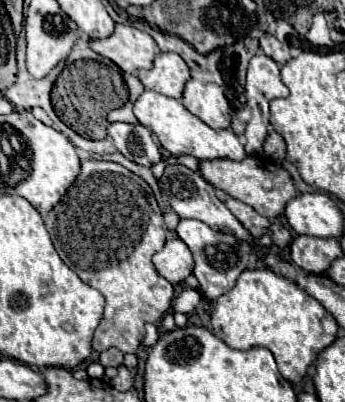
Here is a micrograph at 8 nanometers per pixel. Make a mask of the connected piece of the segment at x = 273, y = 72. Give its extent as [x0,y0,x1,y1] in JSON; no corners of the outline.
[245,54,287,156]

